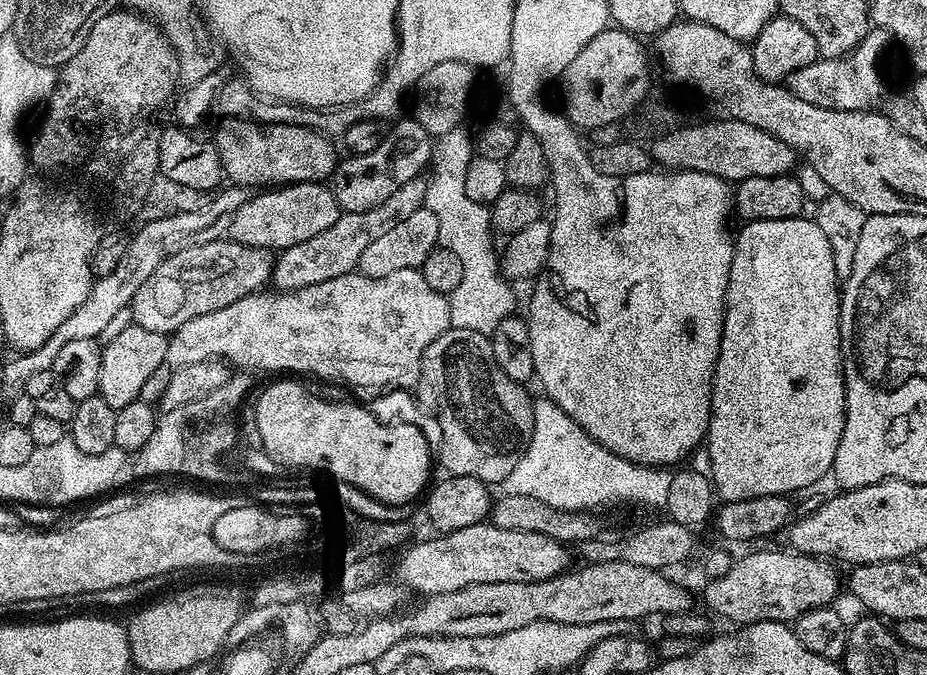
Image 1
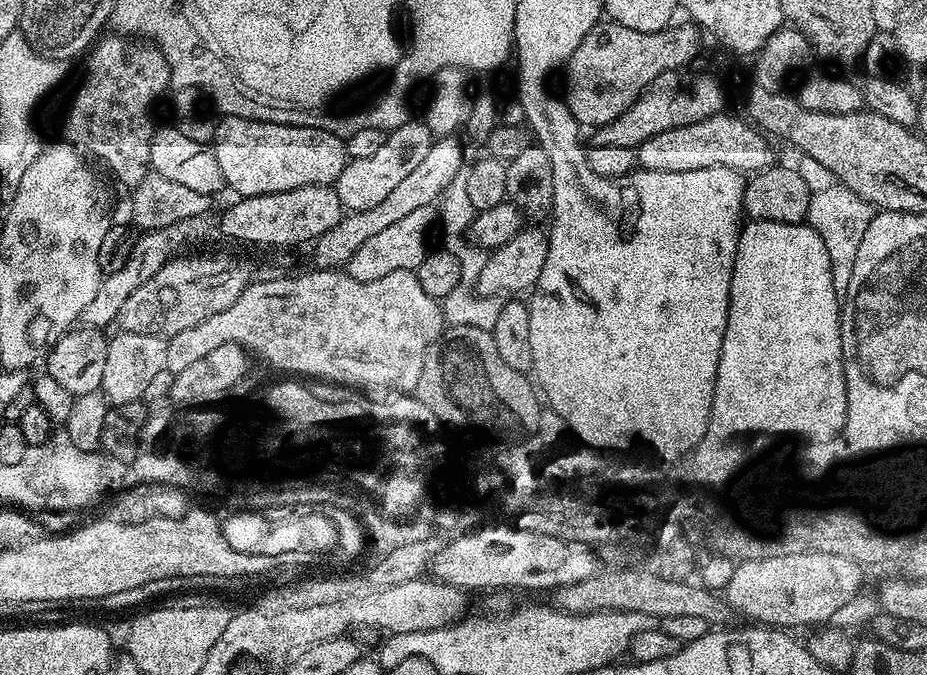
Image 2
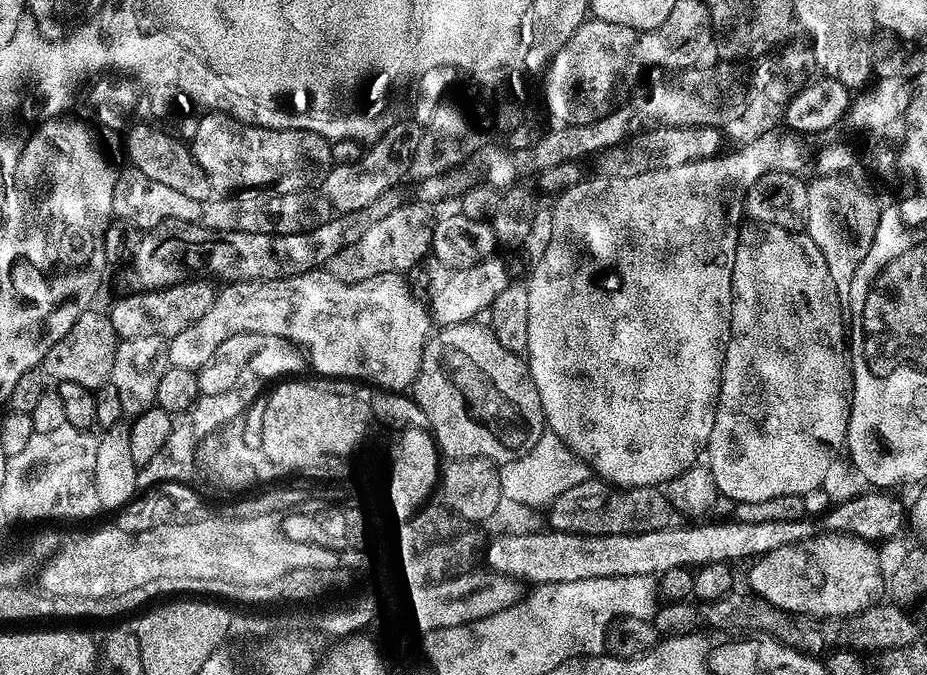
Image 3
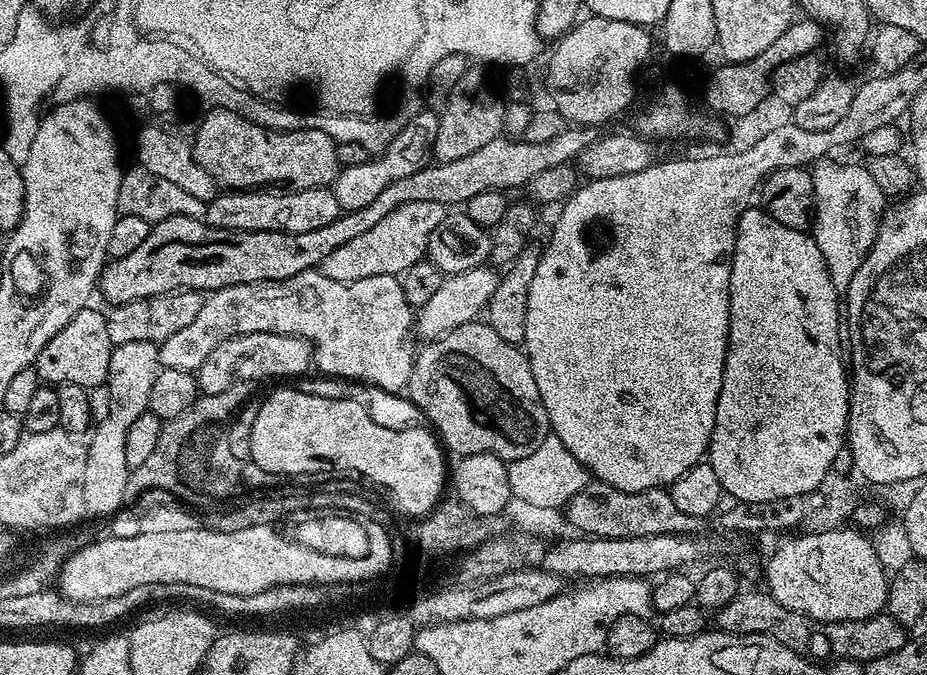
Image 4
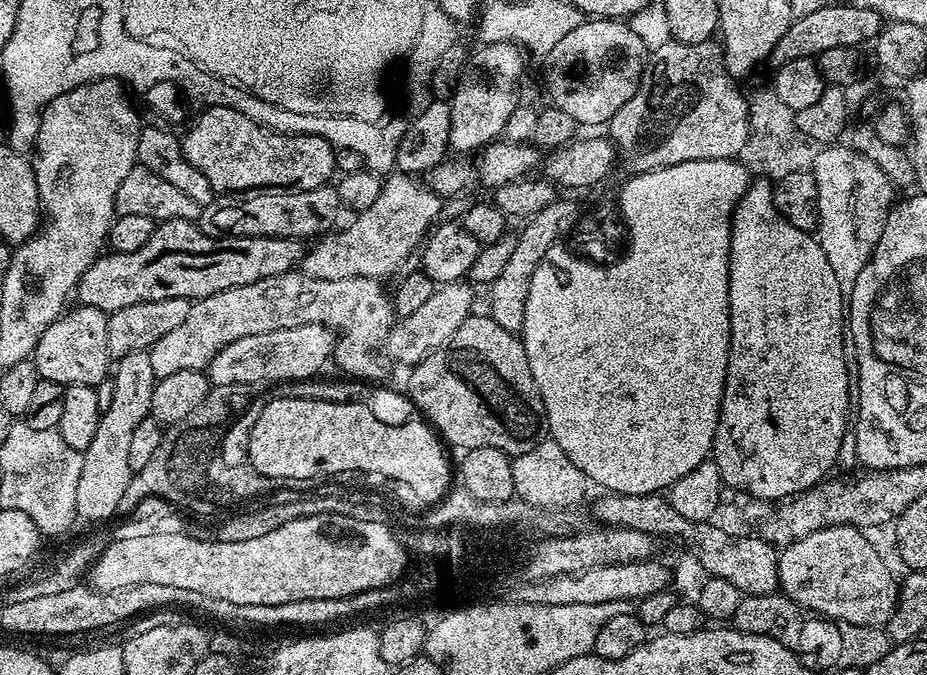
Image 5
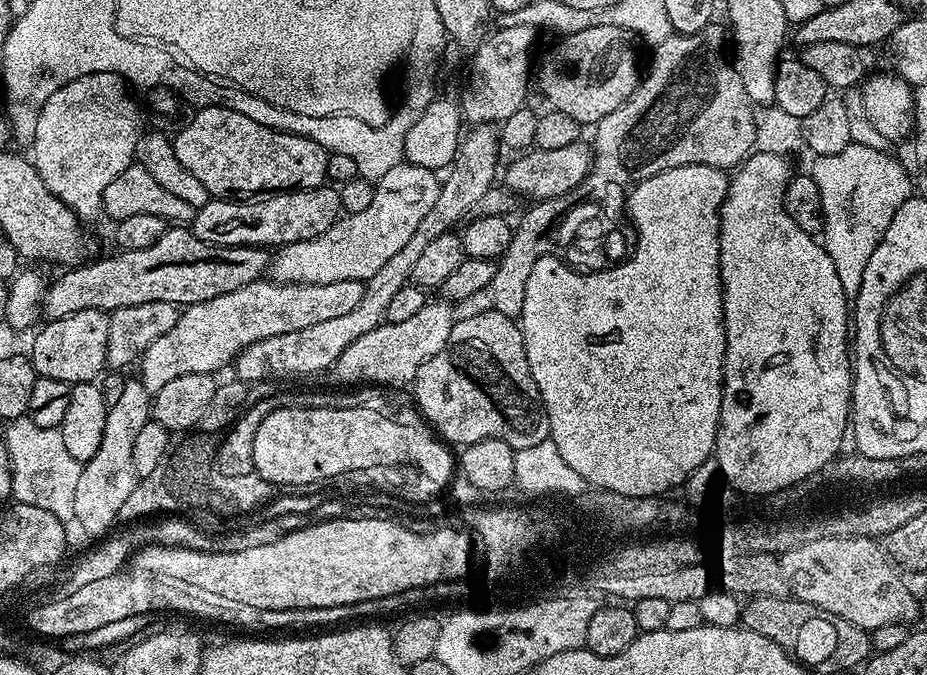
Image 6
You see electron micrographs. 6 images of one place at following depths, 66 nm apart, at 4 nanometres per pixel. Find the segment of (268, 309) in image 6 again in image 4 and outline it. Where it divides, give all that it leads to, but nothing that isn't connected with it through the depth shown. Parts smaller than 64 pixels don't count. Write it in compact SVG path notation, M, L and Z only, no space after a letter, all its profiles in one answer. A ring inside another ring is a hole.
M319 270L303 272L294 278L286 278L285 280L275 280L274 282L254 282L253 284L239 284L238 286L226 286L220 288L216 292L211 293L205 299L202 310L198 312L198 318L194 318L194 322L190 322L190 326L178 330L175 334L170 334L170 338L160 341L160 362L165 368L173 368L174 370L186 370L195 373L209 357L210 352L216 346L231 336L254 334L255 332L273 332L280 335L303 336L314 345L314 360L317 365L321 364L323 371L328 374L346 374L347 379L353 382L363 382L369 386L381 388L383 392L399 393L401 390L407 389L408 379L412 373L412 362L414 359L414 347L412 348L412 340L408 335L414 332L414 309L406 302L406 294L402 294L402 286L399 279L386 274L378 274L374 278L358 278L358 282L334 282L334 278L326 278L326 274Z

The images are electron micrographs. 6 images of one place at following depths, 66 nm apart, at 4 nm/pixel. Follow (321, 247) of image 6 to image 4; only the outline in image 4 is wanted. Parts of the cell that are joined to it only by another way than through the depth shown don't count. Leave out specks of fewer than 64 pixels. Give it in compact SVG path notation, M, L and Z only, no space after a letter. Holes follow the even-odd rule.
M410 201L398 206L390 214L383 216L366 234L358 234L344 246L338 246L332 254L321 262L319 271L334 282L358 282L358 278L374 278L378 274L399 277L414 262L425 259L430 242L430 234L446 215L445 205L438 202Z

